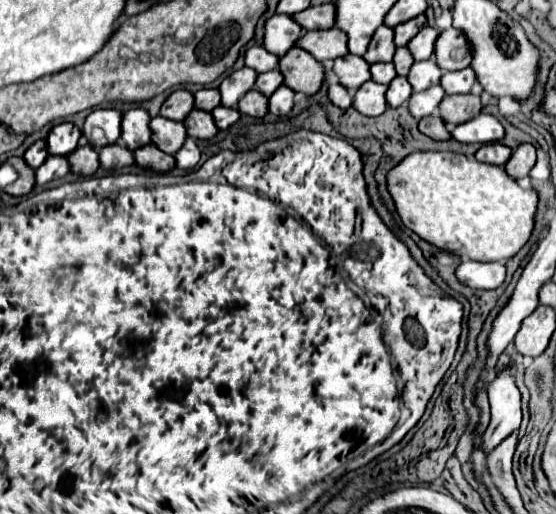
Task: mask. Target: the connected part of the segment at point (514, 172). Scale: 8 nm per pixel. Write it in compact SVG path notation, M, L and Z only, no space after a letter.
M522 143L506 163L506 171L514 179L522 179L530 173L536 163L536 147L532 143Z

